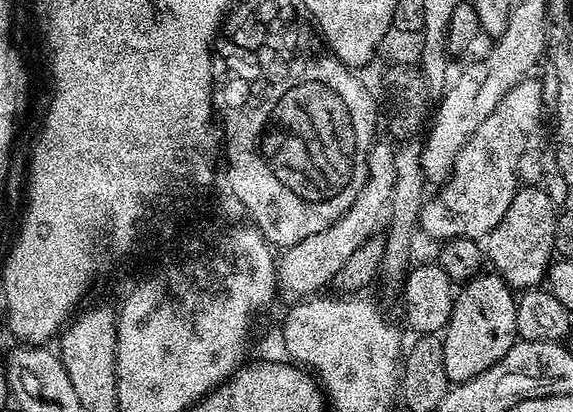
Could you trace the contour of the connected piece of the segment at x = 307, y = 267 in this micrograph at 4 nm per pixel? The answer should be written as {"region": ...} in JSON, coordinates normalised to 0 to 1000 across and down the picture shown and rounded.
{"region":[[[679,345],[656,347],[646,367],[640,383],[644,432],[639,437],[634,461],[627,461],[620,490],[613,490],[613,500],[606,512],[585,539],[578,539],[578,549],[557,558],[557,568],[543,568],[543,578],[529,578],[529,587],[515,587],[515,597],[499,602],[489,614],[483,636],[483,694],[489,716],[492,721],[497,716],[504,733],[529,728],[572,701],[579,692],[585,665],[592,665],[592,653],[606,638],[606,626],[613,626],[613,617],[620,617],[620,607],[627,607],[627,597],[634,597],[634,587],[640,587],[640,578],[647,578],[660,561],[658,541],[663,539],[665,522],[670,527],[681,502],[691,437],[691,367],[688,352],[682,354],[672,347]]]}

